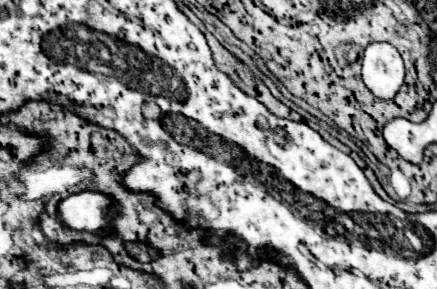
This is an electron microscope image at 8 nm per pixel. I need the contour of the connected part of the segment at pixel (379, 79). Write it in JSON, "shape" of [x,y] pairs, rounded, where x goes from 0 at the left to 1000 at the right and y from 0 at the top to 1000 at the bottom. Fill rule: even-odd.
{"shape":[[[851,145],[833,173],[828,277],[865,339],[892,346],[924,291],[924,215],[888,145]]]}

